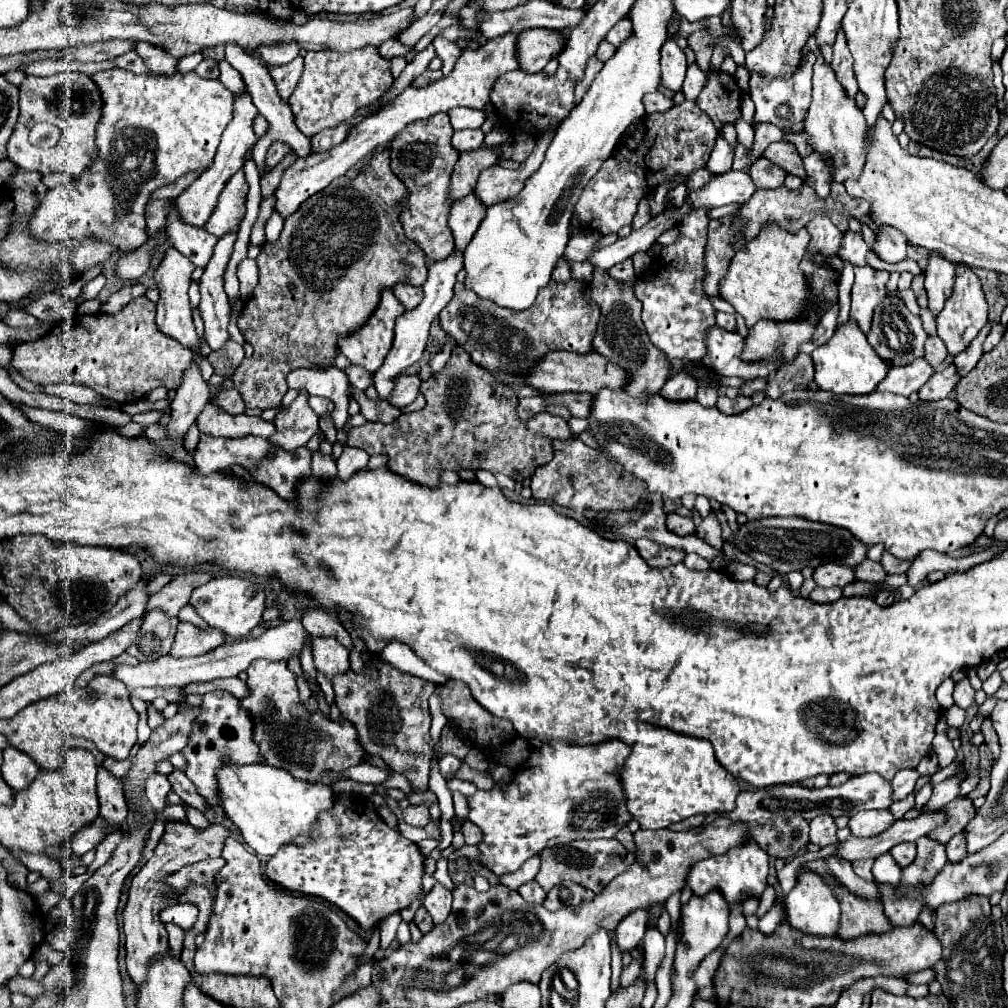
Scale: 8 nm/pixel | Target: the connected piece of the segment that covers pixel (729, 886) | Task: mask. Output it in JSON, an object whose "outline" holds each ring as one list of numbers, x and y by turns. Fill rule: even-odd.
{"outline":[[746,841,746,845,734,847,724,855,716,855,694,863,686,883,698,897,704,897,710,891,718,891,722,893,726,903,732,905,732,903,744,903,748,897,760,899,766,889,766,879,768,879,768,855,760,847,756,847,754,841,750,843]]}

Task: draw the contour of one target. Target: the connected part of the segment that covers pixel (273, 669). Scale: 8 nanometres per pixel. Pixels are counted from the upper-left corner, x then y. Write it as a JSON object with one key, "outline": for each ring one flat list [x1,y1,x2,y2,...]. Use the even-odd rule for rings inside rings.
{"outline":[[254,661,248,667,248,695,240,699,242,707,246,707,246,711,250,711,250,719,254,719,254,743,258,743,258,753,264,755,264,763,272,765,272,767,282,767,286,771,290,771,290,775,294,775,300,781,310,781,310,783,322,783,332,787,336,781,340,781,338,775,342,775,348,767,354,767,362,761,366,761,370,755,360,747,358,741,358,733,354,729,354,725,348,719,340,721,332,721,330,717,326,717,322,711,308,711,308,721,300,721,296,719,296,695,298,695,298,683,296,683,296,675,286,667,286,661],[320,733,324,735,324,739,328,739,332,743,332,749,320,749]]}

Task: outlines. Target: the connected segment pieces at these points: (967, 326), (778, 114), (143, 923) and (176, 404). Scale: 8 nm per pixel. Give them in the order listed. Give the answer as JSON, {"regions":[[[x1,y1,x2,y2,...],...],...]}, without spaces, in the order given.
{"regions":[[[958,265,956,267,954,293,946,301,942,313,936,319,936,335,944,341,948,353,952,357,956,357,958,353,962,353,962,351,968,349,968,345,976,339,976,335,980,333,980,329,986,325,986,321,988,321,988,305,984,301,982,289,980,289,980,279,966,265]],[[814,53,806,55,806,59,794,69,790,77,758,77,756,71,750,71,750,97,754,101,754,123,772,123,780,129,790,129,790,125,804,121,806,111,810,107,810,87,812,87,812,65,816,63]],[[168,823,164,837,160,839,154,857,142,867,142,871,132,879,130,883,130,897,124,909,124,935,126,935,126,965,128,965,128,975,132,977,134,985,138,987,138,983,146,981,146,965,150,965,150,959,158,957,158,955,166,955,168,947,168,933,164,929,164,925,158,921,158,913,162,907,168,905,176,905,178,899,166,897,162,899,162,889,164,883,160,879,164,879,166,875,174,873,176,869,188,865,188,863,196,863,202,859,214,859,220,857,224,839,228,837,228,829,222,825,210,825,204,831,196,831,190,823]],[[194,353,194,363,192,367,184,373,184,381,180,385,180,389,176,391,174,401,170,403,170,421,166,425,168,437,174,441,182,441,186,431,190,429,190,425,194,423,198,411,202,411,202,407,210,401,210,389,208,383,202,379,196,359,200,359,200,353]]]}

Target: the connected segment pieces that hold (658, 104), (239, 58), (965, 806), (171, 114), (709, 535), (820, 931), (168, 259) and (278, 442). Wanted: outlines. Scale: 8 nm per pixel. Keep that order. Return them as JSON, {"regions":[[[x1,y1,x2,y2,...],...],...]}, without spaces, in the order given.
{"regions":[[[656,91,656,93,648,93,646,97,644,97,644,105,646,105,646,113,656,113,656,111,668,111,674,103,672,103,672,99,668,99,668,97,664,97,660,91]],[[224,47,224,59,240,71,244,83,246,83,246,89,248,89,248,95,252,97,252,103,256,105,256,109,266,117,268,121,268,131,258,139,258,143,254,145,254,163,258,165,258,169,264,167,264,157,266,157,266,151,268,147,274,143,274,141,284,141,288,143,294,151,296,151,296,157,306,157,312,153,312,143,310,143,310,137,302,135,298,131,298,127,294,125,294,115,290,111,290,105,286,101,280,99,278,95,278,89,276,89,276,83,274,79,270,77,270,71,266,65,262,65,256,57,252,57,248,51,242,51,240,47]],[[960,797,960,799,954,799,952,803,946,803,946,807,940,811,946,811,946,823,942,823,942,827,936,827,930,833,930,839,946,845,974,817,974,805,968,797]],[[110,69,92,75,94,83,100,87,102,95,102,119,98,121,96,145,98,151,94,155,94,167,84,171,78,177,72,177,70,185,58,185,48,189,44,199,40,199,38,209,26,219,20,219,16,211,10,217,10,231,22,223,28,235,48,243,72,243,78,239,94,237,102,243,116,247,118,253,128,253,146,243,146,203,150,195,178,177,186,175,196,167,196,171,206,171,216,155,220,135,232,119,234,113,234,97,220,83,202,79,196,73,178,73,172,77,164,75,134,75,126,69]],[[710,513,706,519,702,519,702,523,700,523,700,527,696,529,696,535,700,537,700,539,704,539,708,545,712,545,712,547,716,547,716,549,722,549,722,537,720,537,720,523,718,523,718,519,716,519,716,515,714,513]],[[802,873,796,887,784,899,784,915,792,929,804,931,806,935,828,937,834,935,840,923,840,903,834,897,834,889,830,889,820,875,816,873]],[[168,249,166,257,162,259,160,267,154,273,154,279,156,279,158,289,160,289,160,301,156,305,158,331,168,335,170,339,176,339,178,343,182,343,184,347,188,347,194,353,198,349,198,335,194,331,192,309,188,303,188,287,190,287,192,271,194,271,194,265,190,263,190,259,184,259,184,255,178,253,176,249]],[[300,389,300,395,292,405,284,407,276,417,276,433,270,435,268,443,272,447,282,447,284,451,294,451,310,441,318,433,318,415,308,405,308,393]]]}

